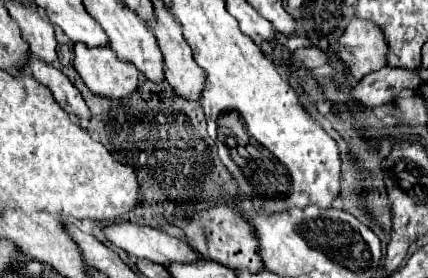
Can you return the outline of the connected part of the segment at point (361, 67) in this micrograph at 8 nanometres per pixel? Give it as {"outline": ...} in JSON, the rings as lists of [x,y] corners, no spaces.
{"outline":[[[358,18],[350,20],[344,34],[338,38],[336,48],[340,62],[356,80],[362,80],[374,70],[380,70],[384,66],[386,52],[388,46],[380,28]]]}

